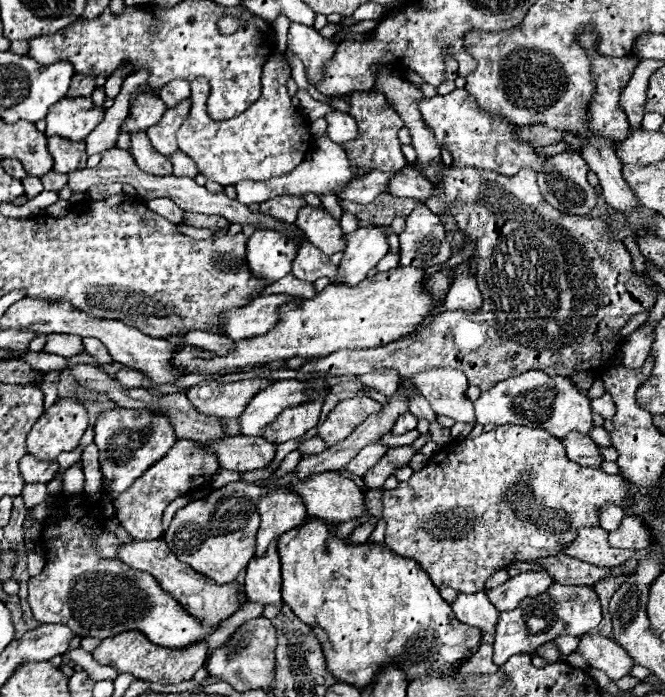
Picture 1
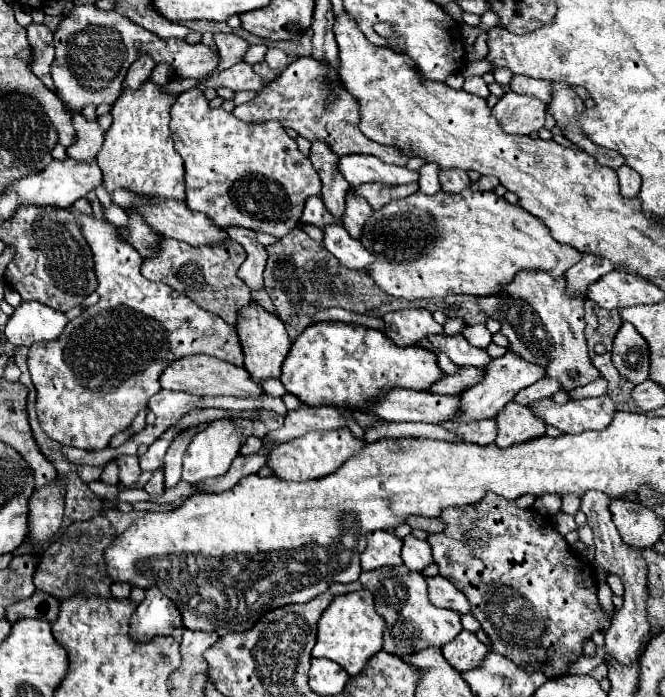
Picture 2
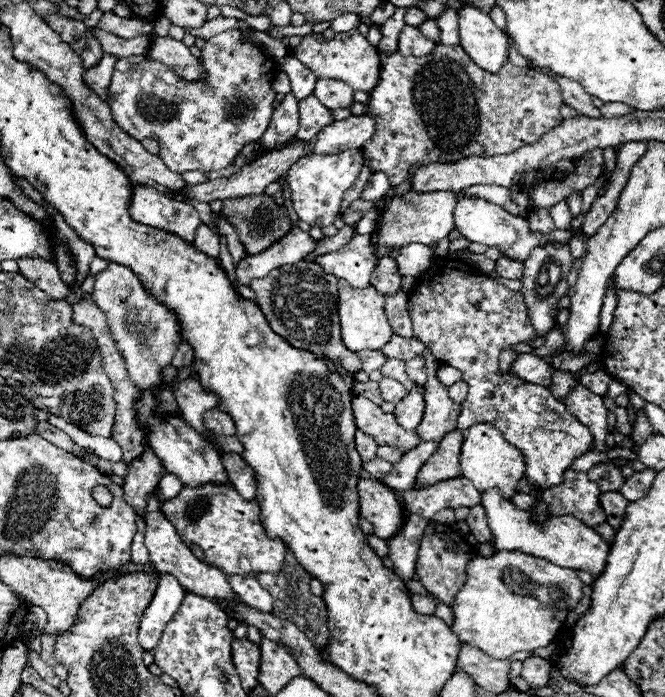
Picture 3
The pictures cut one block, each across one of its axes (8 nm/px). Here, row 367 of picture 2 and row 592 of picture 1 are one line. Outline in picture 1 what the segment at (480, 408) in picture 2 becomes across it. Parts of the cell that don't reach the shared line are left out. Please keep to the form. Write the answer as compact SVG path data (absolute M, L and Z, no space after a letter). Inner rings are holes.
M528 570L488 590L488 598L500 612L504 612L504 610L516 608L518 602L526 596L536 596L546 592L552 584L554 584L554 578L546 570Z

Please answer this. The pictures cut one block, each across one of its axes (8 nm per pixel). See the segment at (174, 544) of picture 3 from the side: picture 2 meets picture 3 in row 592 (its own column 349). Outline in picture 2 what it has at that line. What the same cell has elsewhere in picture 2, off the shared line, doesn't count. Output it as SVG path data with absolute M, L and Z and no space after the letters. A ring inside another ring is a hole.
M348 194L346 198L346 214L344 214L344 228L352 238L360 238L362 236L362 228L366 224L366 220L372 214L372 206L366 204L364 198L358 198L354 194Z

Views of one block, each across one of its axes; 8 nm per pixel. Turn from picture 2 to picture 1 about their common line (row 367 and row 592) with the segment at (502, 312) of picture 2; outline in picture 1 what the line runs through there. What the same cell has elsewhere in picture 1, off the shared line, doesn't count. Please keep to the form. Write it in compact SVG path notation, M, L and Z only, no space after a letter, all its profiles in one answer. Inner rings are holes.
M554 583L547 592L520 600L518 608L514 608L512 612L500 612L494 640L494 662L504 664L510 656L520 652L532 654L540 644L558 636L582 636L596 628L600 620L600 600L590 586Z

